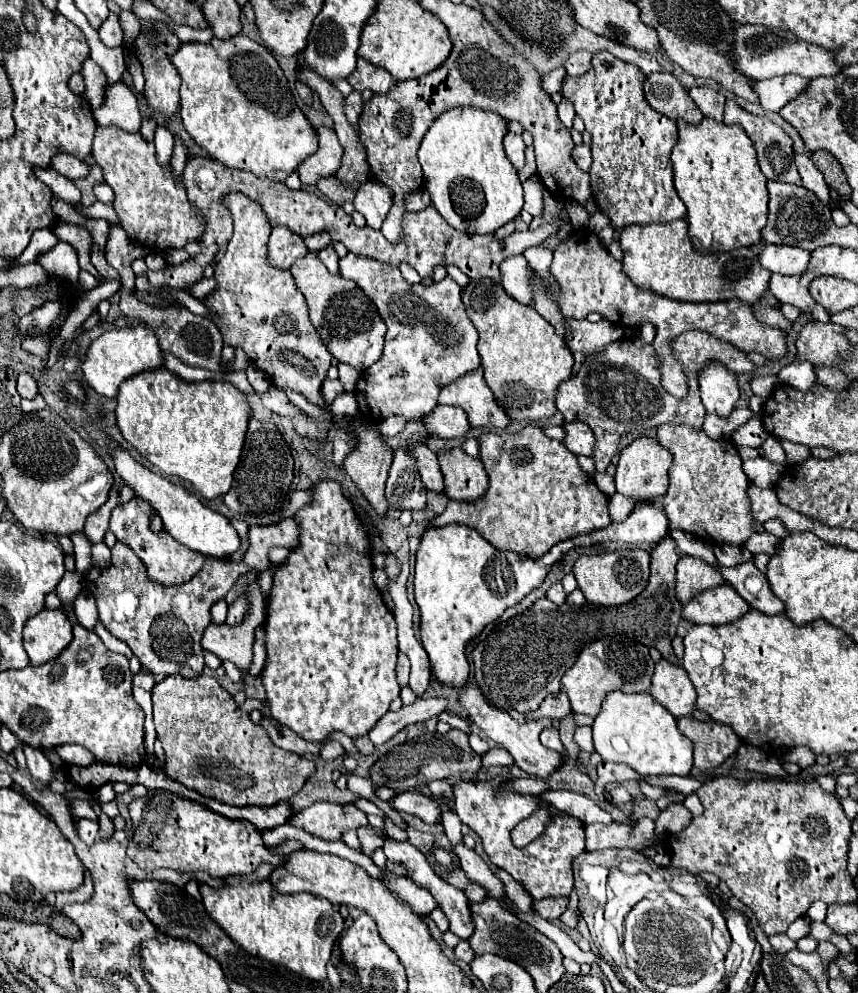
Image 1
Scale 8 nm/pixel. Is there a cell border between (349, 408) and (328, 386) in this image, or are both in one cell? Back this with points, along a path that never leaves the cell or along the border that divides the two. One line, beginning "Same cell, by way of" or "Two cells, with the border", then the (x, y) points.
Two cells, with the border (327, 405), (333, 403), (333, 401), (337, 397), (339, 397), (339, 395), (342, 395), (346, 391)

